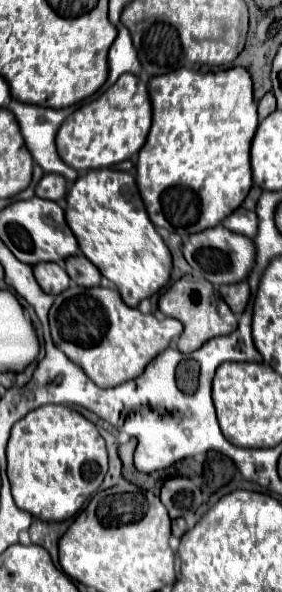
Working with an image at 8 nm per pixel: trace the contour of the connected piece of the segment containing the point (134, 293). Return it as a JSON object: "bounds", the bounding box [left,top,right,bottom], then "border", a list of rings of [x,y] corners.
{"bounds":[67,169,173,307],"border":[[[95,169],[81,175],[67,195],[67,223],[73,229],[83,255],[113,281],[129,307],[155,295],[171,277],[173,259],[163,237],[151,223],[133,173]]]}

